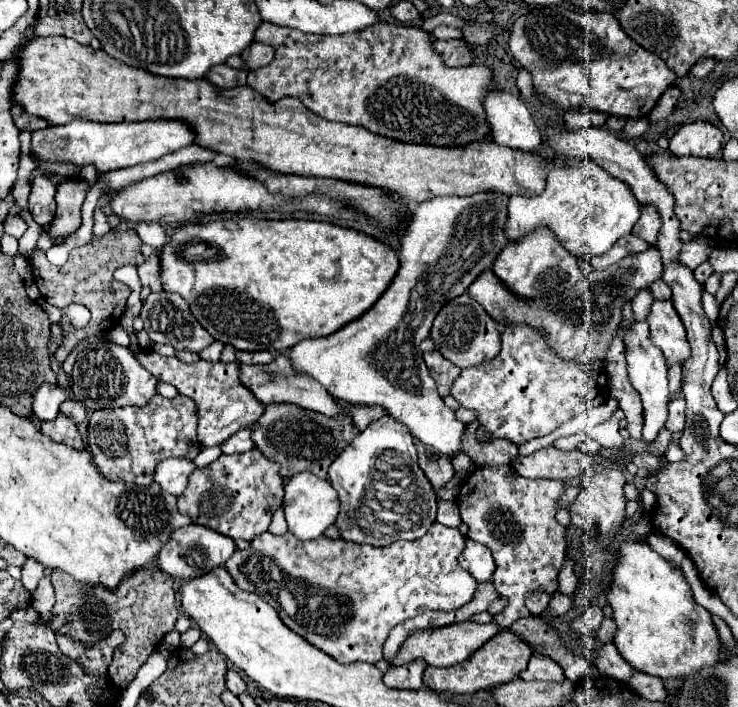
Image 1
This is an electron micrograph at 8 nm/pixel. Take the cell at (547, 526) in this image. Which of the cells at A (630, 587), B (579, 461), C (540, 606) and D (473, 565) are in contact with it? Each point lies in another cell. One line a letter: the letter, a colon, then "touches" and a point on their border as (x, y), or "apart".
A: apart
B: touches (540, 478)
C: touches (533, 591)
D: touches (489, 549)

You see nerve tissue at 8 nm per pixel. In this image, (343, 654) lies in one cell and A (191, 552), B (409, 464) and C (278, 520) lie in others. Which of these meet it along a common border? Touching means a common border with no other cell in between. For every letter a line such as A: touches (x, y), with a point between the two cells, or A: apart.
A: touches (229, 558)
B: touches (390, 543)
C: touches (276, 534)

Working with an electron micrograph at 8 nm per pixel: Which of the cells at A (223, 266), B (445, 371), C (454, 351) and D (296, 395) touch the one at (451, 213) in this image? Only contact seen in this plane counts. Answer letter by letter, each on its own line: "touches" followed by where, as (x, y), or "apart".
A: touches (358, 315)
B: touches (431, 376)
C: touches (441, 308)
D: touches (309, 375)

